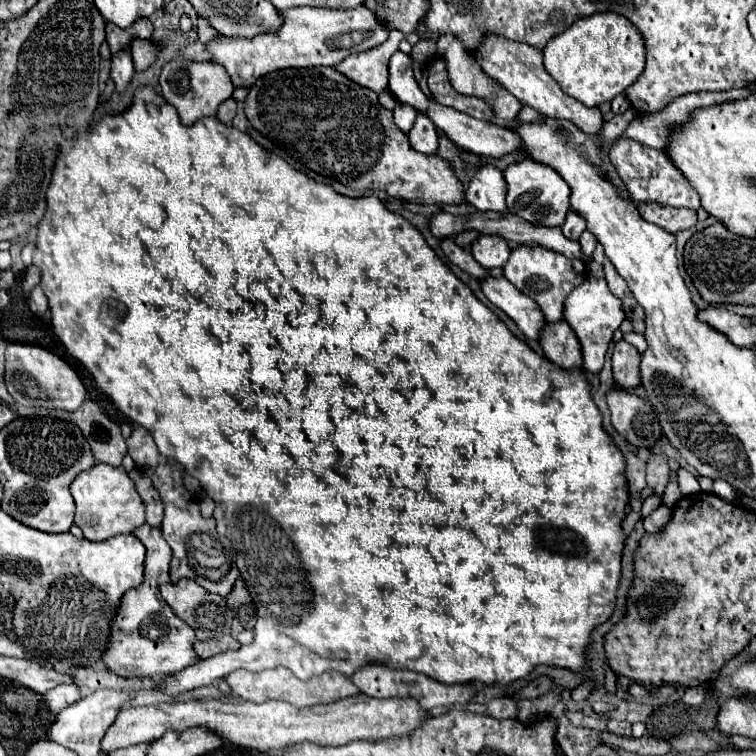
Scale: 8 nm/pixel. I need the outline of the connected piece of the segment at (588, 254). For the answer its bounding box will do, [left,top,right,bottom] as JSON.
[580,231,596,263]

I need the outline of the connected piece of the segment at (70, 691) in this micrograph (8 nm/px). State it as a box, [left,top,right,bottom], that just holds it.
[44,683,80,713]

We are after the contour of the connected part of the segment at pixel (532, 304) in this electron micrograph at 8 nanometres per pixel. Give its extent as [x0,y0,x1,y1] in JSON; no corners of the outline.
[480,277,544,339]

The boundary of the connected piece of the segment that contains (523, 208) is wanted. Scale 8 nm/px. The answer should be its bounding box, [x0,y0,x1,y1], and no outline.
[504,159,570,227]

